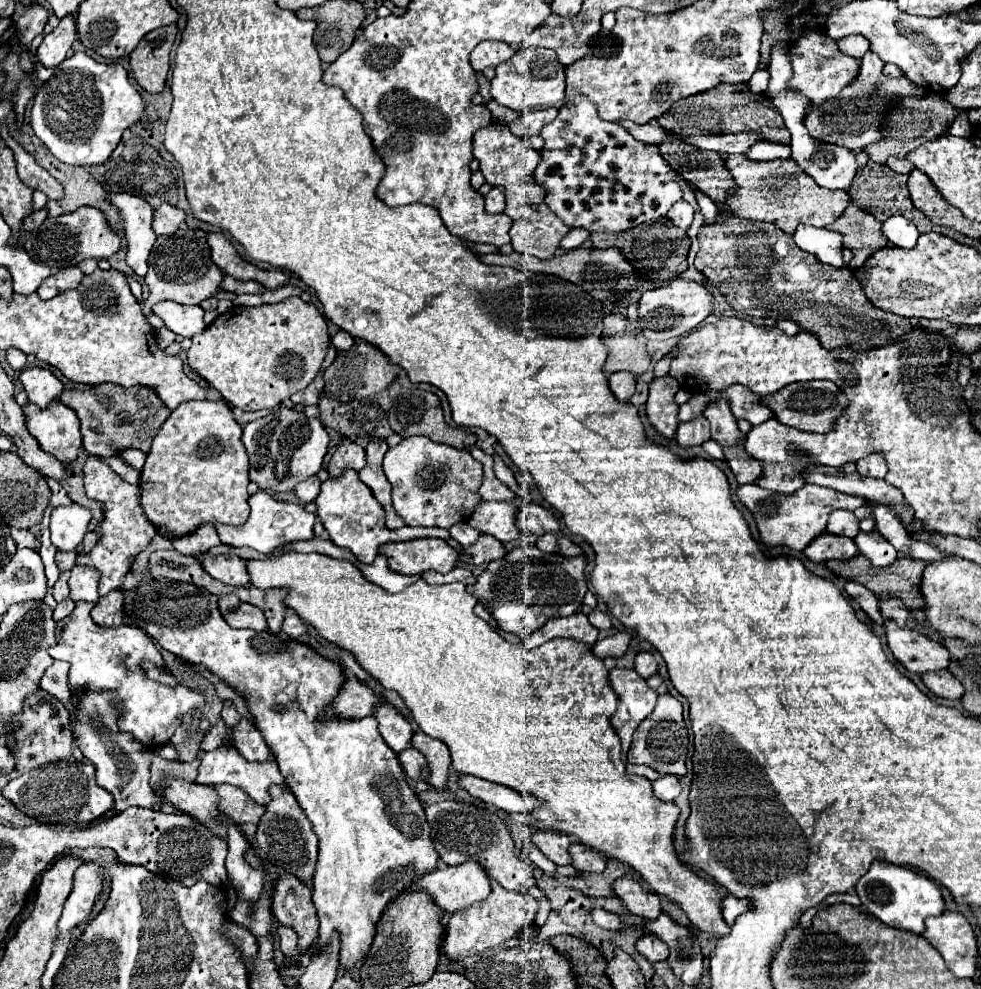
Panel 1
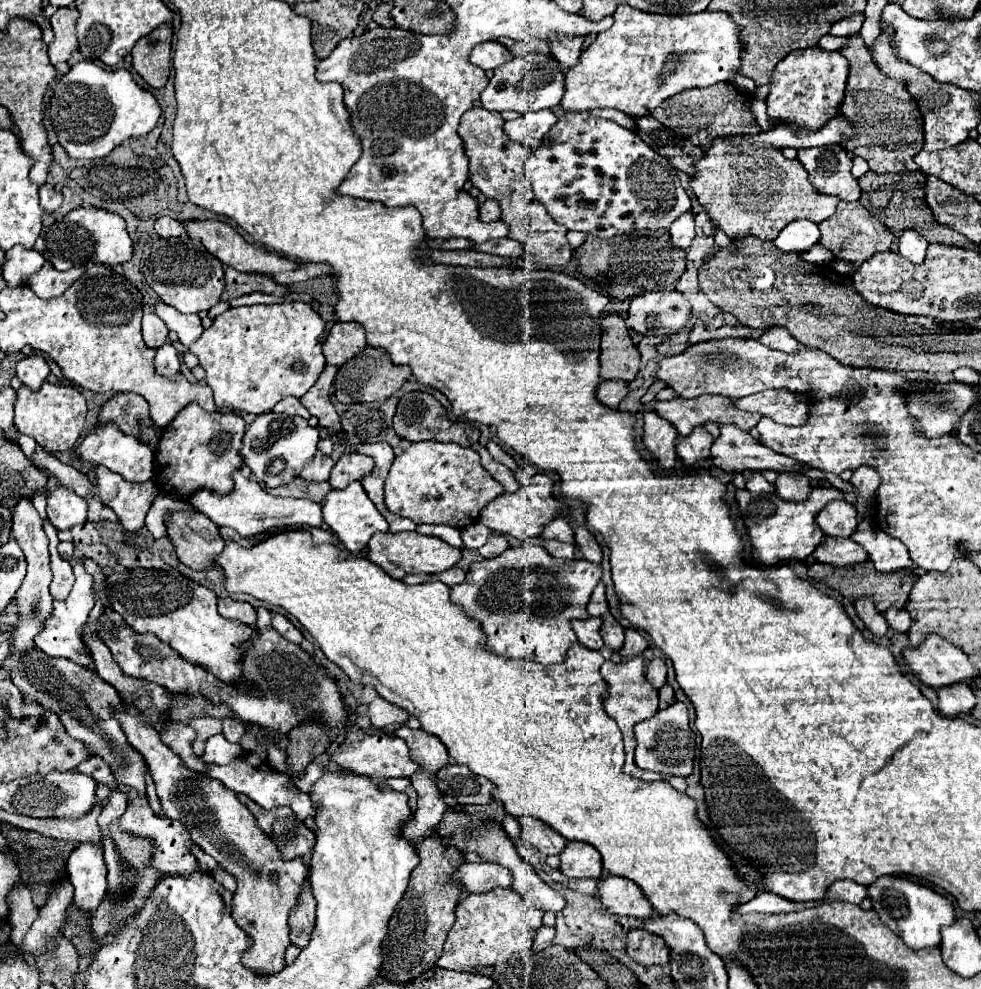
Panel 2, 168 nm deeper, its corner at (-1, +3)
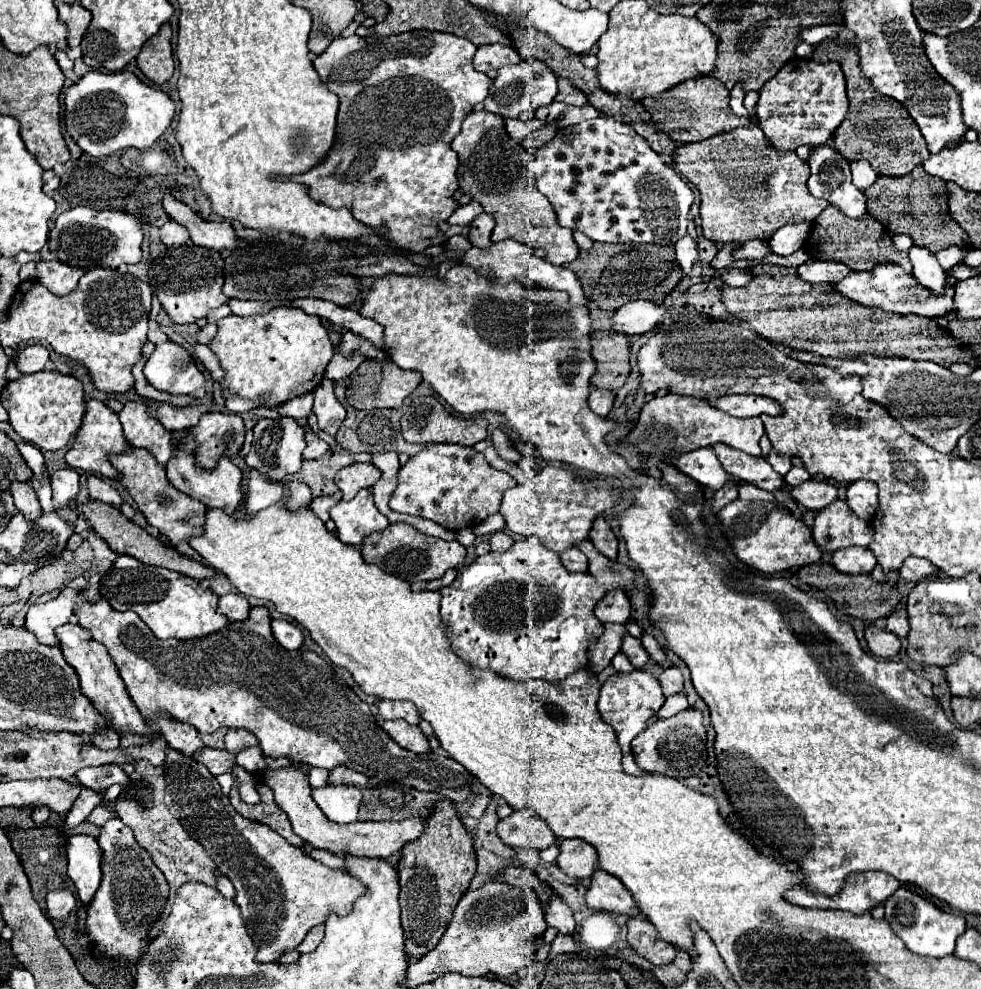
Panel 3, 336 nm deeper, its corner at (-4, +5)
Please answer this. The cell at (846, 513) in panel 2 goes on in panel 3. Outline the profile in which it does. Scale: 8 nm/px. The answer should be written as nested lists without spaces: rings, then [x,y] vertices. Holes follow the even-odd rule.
[[[838,498],[816,514],[812,536],[824,552],[832,552],[846,546],[870,546],[874,530],[870,522],[858,518],[848,504]]]

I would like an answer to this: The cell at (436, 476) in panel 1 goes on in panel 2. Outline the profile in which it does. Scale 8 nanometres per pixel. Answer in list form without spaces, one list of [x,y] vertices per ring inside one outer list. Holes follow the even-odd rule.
[[[415,442],[401,456],[395,458],[389,476],[385,480],[385,506],[397,516],[411,518],[415,524],[445,524],[457,530],[473,524],[479,518],[483,506],[487,506],[495,496],[503,494],[503,486],[491,478],[491,474],[481,466],[479,454],[471,448],[459,444],[443,442]]]

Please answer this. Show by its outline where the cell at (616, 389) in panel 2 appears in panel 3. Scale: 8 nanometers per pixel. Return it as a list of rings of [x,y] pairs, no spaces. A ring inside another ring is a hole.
[[[592,388],[590,396],[588,396],[588,404],[590,404],[590,408],[592,408],[598,416],[608,416],[608,412],[612,410],[614,398],[616,398],[616,396],[614,396],[610,390]]]

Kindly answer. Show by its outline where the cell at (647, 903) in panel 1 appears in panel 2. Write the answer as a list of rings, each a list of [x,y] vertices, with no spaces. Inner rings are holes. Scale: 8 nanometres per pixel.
[[[605,874],[597,884],[597,898],[601,900],[603,908],[615,916],[635,916],[635,918],[649,918],[653,914],[651,904],[643,896],[641,888],[635,882]]]

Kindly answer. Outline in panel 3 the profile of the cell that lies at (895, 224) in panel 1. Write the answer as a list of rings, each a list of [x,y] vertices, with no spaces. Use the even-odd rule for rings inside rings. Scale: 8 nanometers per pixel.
[[[912,246],[908,250],[910,262],[912,262],[912,274],[914,278],[918,278],[918,284],[926,286],[932,294],[942,294],[944,282],[946,282],[946,274],[942,270],[942,266],[938,264],[936,256],[924,248],[924,246]]]

